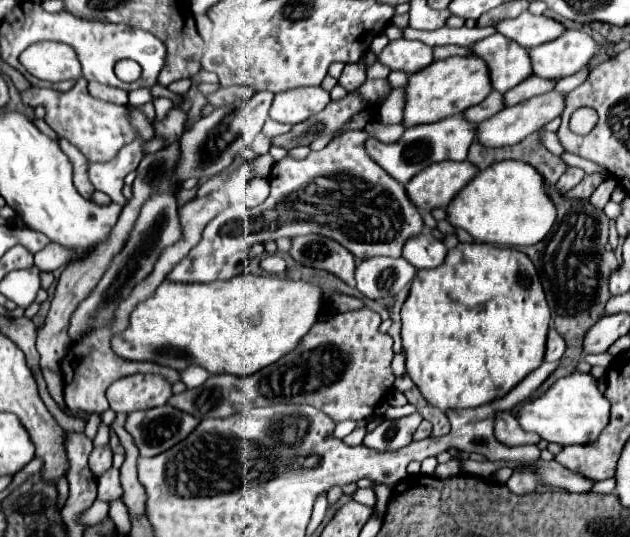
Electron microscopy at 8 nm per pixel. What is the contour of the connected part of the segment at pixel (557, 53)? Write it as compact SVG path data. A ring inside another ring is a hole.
M567 30L557 40L529 50L535 76L559 80L581 70L599 50L599 44L581 30Z

